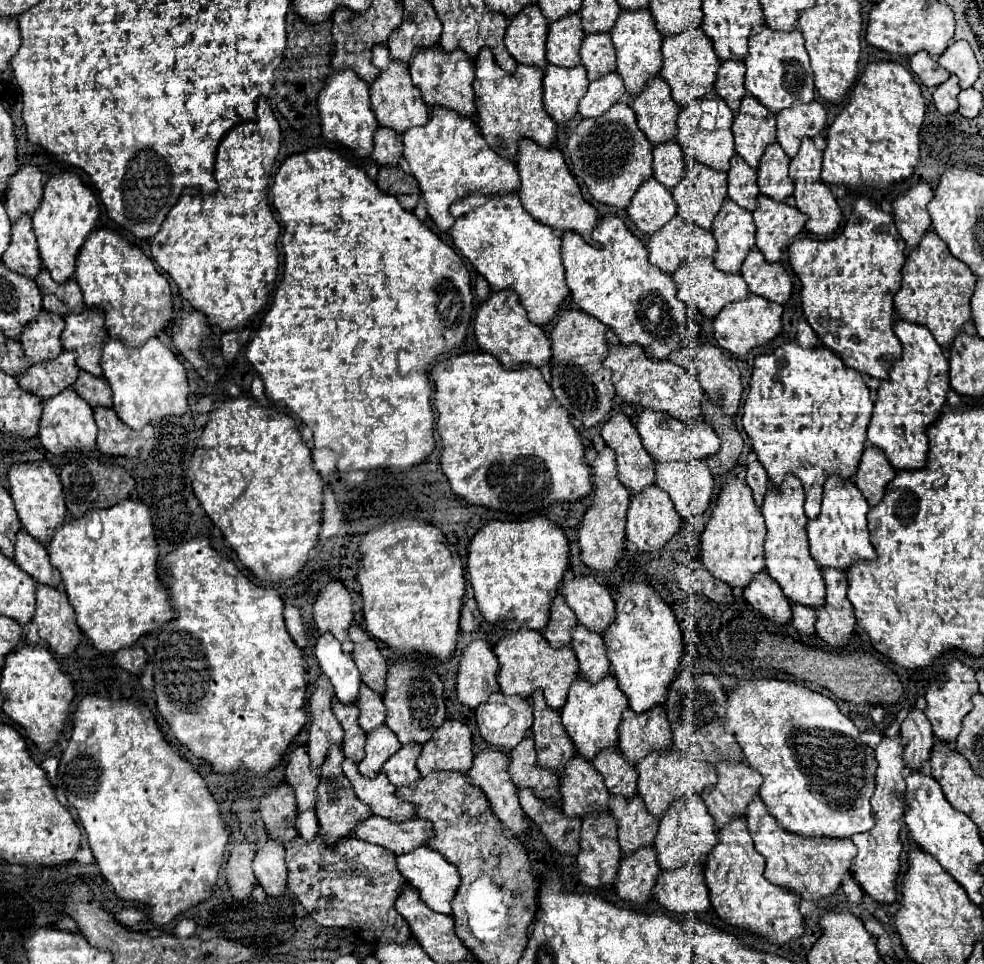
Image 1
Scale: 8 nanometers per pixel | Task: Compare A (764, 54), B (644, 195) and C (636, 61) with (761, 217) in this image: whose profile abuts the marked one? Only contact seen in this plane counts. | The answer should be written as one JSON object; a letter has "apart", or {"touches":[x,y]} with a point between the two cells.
{"A":"apart","B":"apart","C":"apart"}

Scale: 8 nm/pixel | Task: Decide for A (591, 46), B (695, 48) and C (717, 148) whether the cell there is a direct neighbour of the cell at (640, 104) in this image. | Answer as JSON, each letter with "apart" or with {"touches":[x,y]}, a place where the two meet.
{"A":"apart","B":{"touches":[669,90]},"C":{"touches":[676,124]}}

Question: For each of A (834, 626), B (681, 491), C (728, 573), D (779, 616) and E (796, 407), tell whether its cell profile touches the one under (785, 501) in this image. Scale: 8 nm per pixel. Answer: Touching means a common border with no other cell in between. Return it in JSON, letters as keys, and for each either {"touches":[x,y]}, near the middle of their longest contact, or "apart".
{"A":{"touches":[825,590]},"B":"apart","C":{"touches":[765,537]},"D":{"touches":[779,586]},"E":{"touches":[802,489]}}

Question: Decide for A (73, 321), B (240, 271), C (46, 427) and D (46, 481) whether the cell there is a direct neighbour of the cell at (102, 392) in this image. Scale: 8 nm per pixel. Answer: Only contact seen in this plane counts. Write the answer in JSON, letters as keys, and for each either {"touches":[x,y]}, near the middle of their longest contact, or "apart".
{"A":{"touches":[91,373]},"B":"apart","C":{"touches":[82,398]},"D":"apart"}

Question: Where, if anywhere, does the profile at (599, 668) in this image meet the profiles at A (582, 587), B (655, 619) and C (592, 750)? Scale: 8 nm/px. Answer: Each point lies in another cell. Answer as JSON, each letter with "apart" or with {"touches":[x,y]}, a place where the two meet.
{"A":{"touches":[589,629]},"B":{"touches":[606,653]},"C":{"touches":[591,681]}}

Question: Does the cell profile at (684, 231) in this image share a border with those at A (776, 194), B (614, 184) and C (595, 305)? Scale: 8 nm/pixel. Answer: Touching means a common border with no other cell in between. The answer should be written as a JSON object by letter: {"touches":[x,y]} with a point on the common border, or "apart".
{"A":"apart","B":"apart","C":{"touches":[654,264]}}

